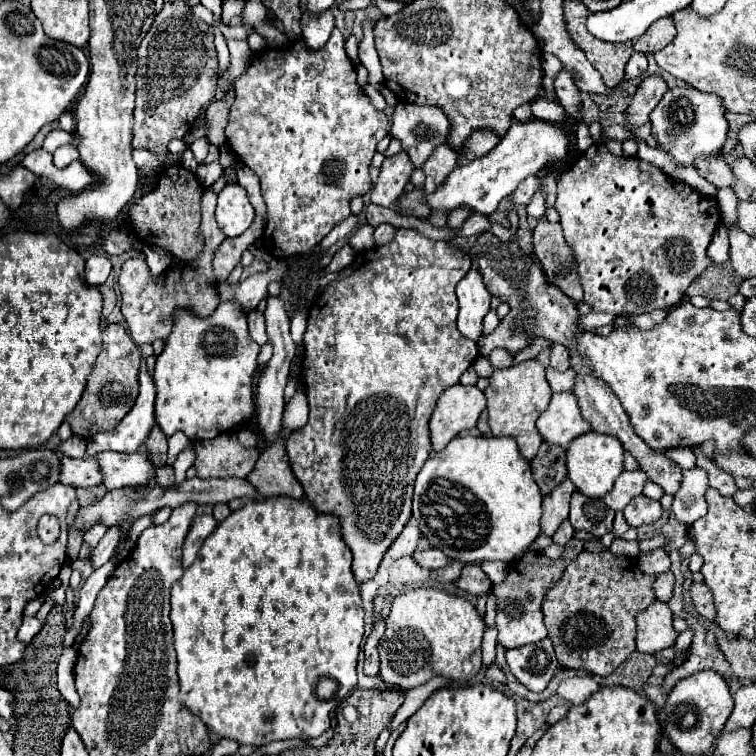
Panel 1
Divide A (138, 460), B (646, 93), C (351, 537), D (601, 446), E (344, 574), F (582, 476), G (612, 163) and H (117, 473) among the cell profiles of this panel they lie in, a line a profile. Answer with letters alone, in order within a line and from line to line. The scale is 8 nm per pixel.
A H
B
C
D F
E
G

